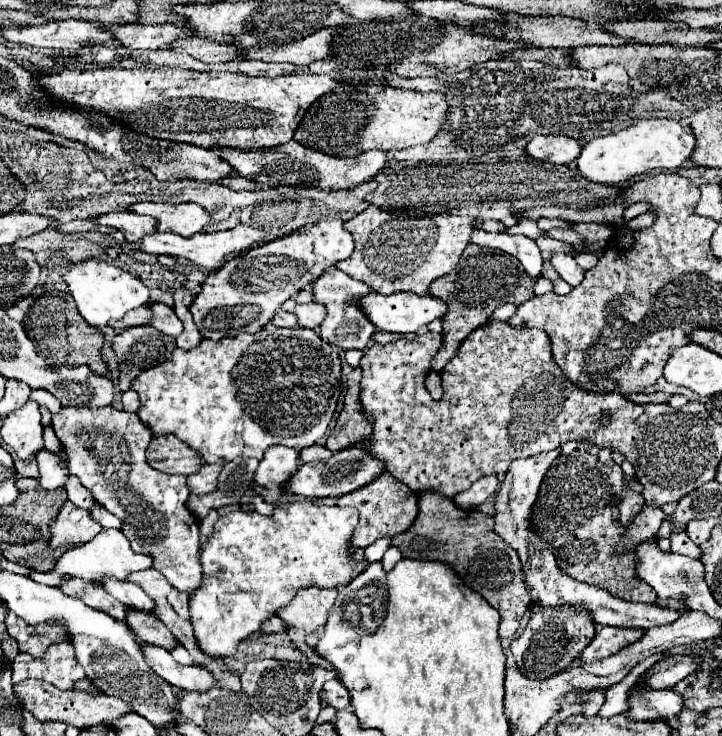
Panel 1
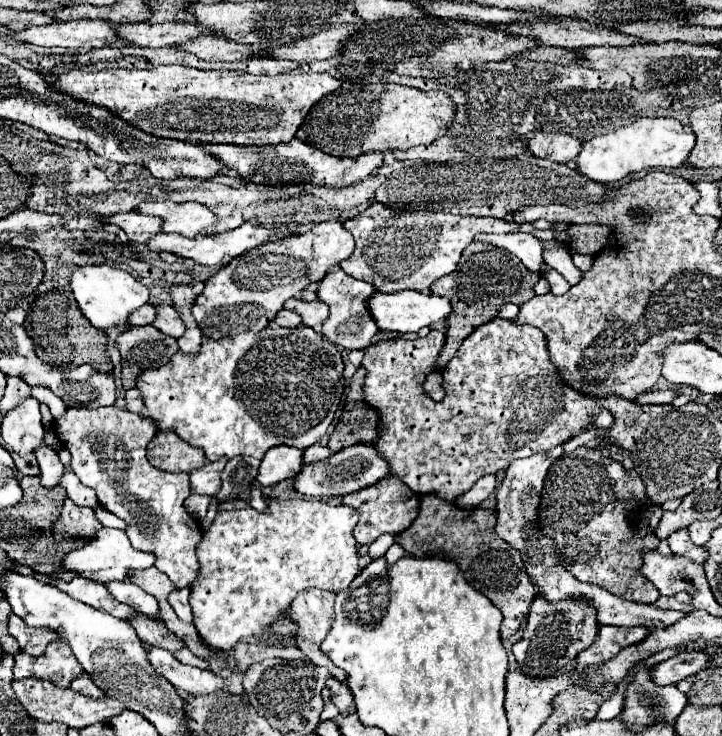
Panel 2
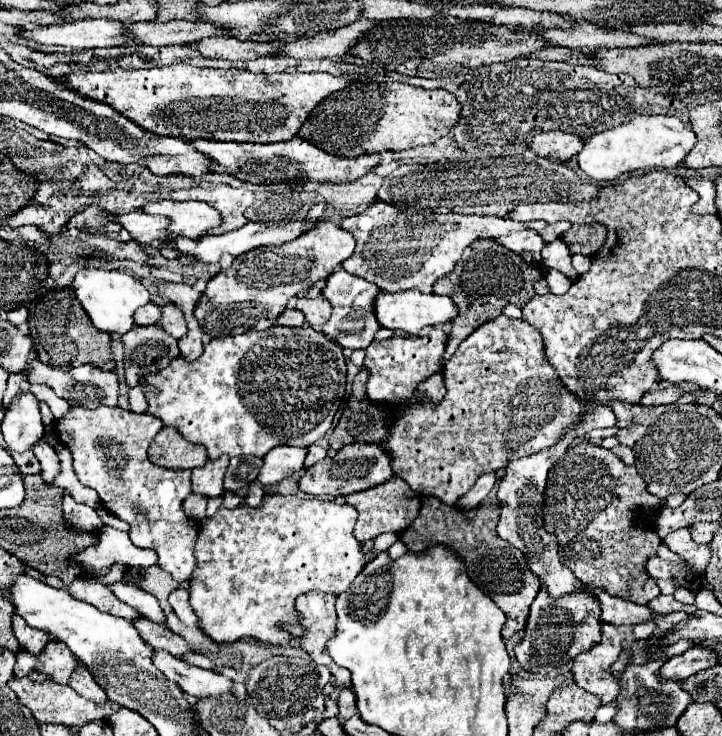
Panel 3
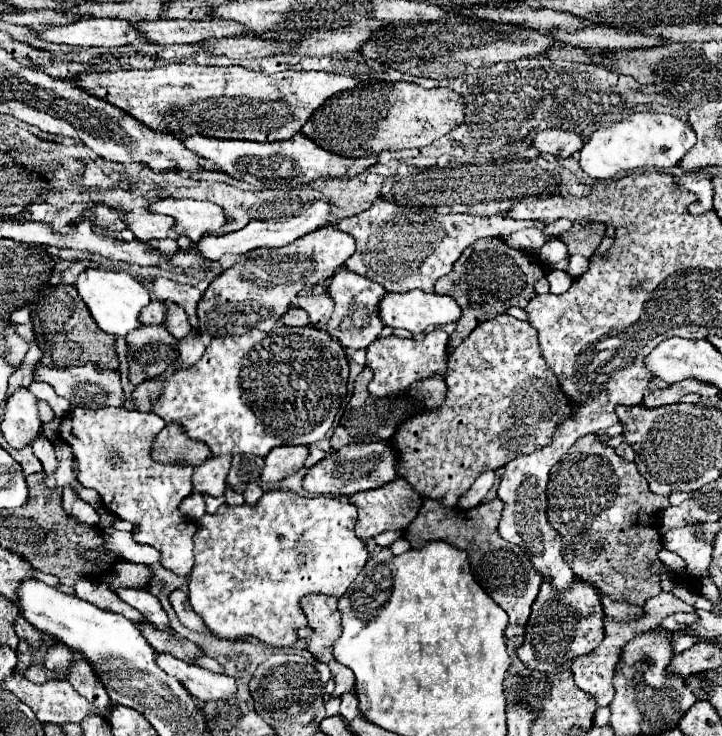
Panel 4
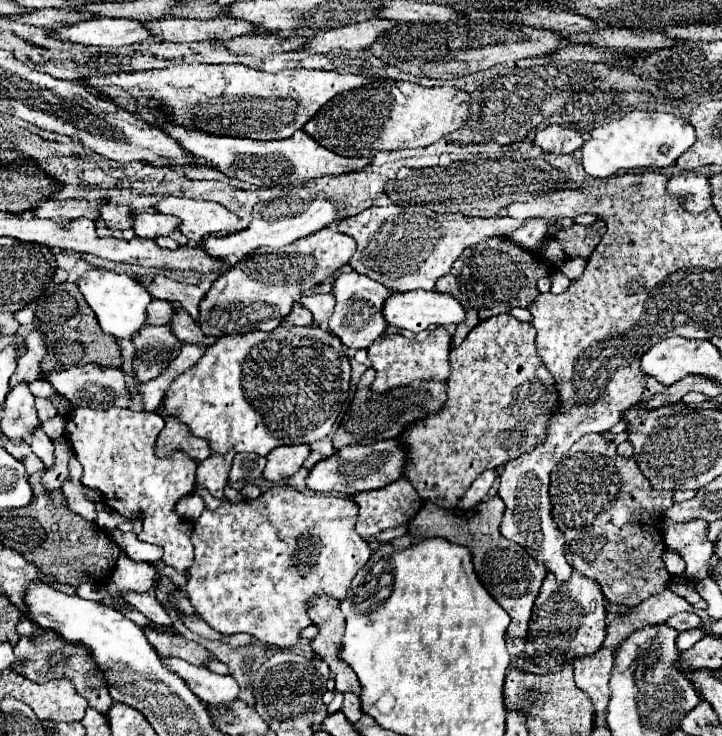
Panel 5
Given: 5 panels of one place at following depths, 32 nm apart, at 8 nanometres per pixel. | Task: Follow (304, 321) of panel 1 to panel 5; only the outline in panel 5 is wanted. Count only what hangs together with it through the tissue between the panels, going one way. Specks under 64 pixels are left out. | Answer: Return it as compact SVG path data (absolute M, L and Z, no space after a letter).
M304 294L298 298L298 302L306 310L310 310L314 324L328 322L328 318L332 316L332 310L334 310L334 296L330 296L330 294Z

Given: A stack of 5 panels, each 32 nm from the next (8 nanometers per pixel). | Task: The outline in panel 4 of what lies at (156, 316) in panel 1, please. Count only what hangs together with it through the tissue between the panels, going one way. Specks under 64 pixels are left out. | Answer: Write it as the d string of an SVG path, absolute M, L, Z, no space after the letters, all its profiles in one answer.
M166 302L166 306L168 306L168 310L166 310L166 316L168 318L164 320L164 326L168 328L168 332L172 332L172 336L176 340L188 336L190 334L190 324L188 324L186 312L180 306L172 304L172 302Z

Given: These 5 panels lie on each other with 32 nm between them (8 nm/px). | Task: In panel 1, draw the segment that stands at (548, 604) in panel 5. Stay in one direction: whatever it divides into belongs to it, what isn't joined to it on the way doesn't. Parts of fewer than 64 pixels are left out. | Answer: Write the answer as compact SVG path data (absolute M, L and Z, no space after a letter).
M530 608L532 618L524 632L512 640L510 650L516 658L518 670L532 680L546 680L564 672L580 652L594 640L594 622L588 612L566 612L566 608Z

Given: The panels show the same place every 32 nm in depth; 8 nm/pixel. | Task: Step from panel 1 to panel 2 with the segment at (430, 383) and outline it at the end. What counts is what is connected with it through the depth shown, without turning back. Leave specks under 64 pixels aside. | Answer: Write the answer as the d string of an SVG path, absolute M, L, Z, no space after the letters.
M434 370L426 382L424 382L424 390L430 394L432 400L442 400L444 398L444 388L442 388L442 374L438 370Z

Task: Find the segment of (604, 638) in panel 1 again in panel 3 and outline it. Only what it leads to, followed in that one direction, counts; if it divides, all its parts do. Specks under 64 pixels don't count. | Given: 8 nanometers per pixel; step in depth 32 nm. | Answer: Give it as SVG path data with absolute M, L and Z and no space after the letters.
M602 624L602 640L590 648L588 652L582 652L576 660L574 660L574 680L580 688L584 688L586 692L594 692L596 696L600 696L602 704L608 704L610 700L616 698L618 694L618 682L614 678L610 678L610 674L606 672L606 668L618 658L618 652L622 652L622 648L628 648L634 640L644 640L650 638L656 632L656 624L638 624L638 626L614 626L614 624Z

